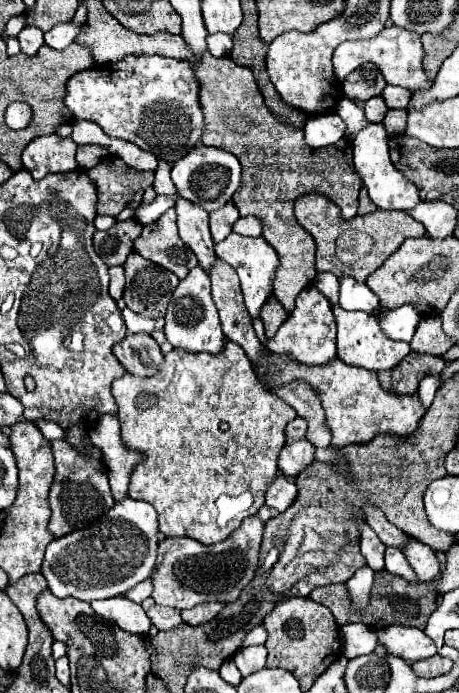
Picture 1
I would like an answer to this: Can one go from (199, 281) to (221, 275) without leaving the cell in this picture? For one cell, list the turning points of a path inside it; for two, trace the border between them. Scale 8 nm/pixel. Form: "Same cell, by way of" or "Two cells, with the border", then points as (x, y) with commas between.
Two cells, with the border (209, 272), (209, 276), (211, 279), (212, 299), (214, 300), (214, 303), (217, 307), (219, 318), (221, 321), (221, 328), (224, 332), (225, 338)

